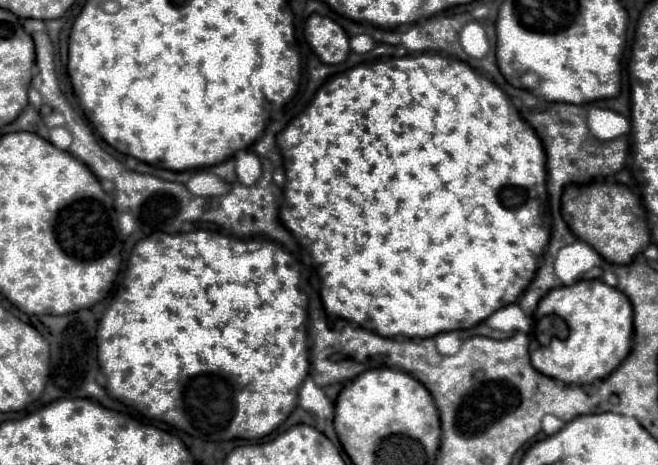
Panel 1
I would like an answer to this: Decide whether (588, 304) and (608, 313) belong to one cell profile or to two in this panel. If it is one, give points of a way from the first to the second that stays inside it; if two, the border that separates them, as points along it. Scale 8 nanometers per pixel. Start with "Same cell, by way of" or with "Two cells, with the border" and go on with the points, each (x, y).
Same cell, by way of (598, 306)

